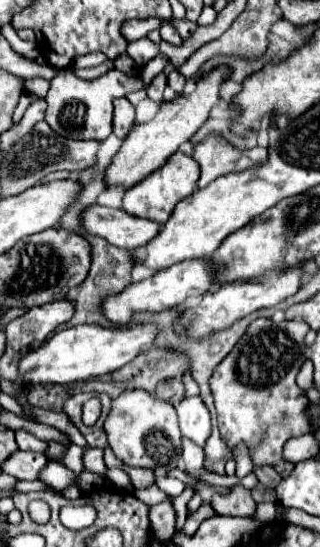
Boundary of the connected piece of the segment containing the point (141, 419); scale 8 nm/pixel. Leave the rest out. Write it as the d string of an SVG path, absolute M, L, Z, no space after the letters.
M139 389L125 391L113 401L111 413L105 421L105 431L109 441L113 441L115 457L129 467L157 469L161 465L161 469L171 471L177 467L177 459L183 451L175 407Z

